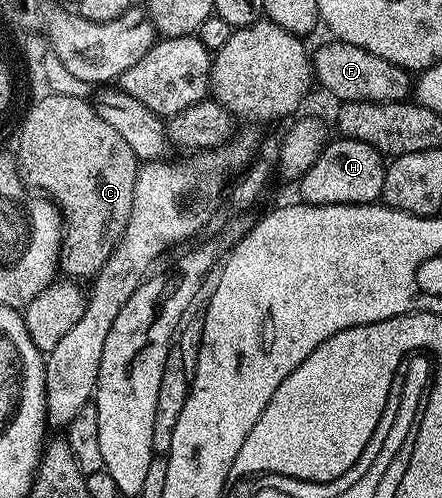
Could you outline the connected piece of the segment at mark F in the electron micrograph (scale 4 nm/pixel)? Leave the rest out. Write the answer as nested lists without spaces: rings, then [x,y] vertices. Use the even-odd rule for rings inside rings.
[[[338,41],[330,42],[313,51],[313,75],[318,86],[320,83],[329,94],[336,95],[336,100],[344,103],[405,103],[412,98],[412,72],[385,61],[385,57],[377,57],[377,53],[369,53],[369,49]]]

